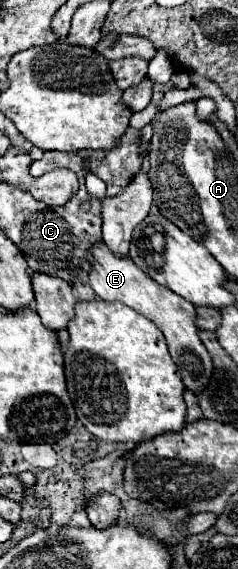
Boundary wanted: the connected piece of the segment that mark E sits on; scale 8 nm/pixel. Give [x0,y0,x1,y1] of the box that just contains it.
[90,241,212,393]

